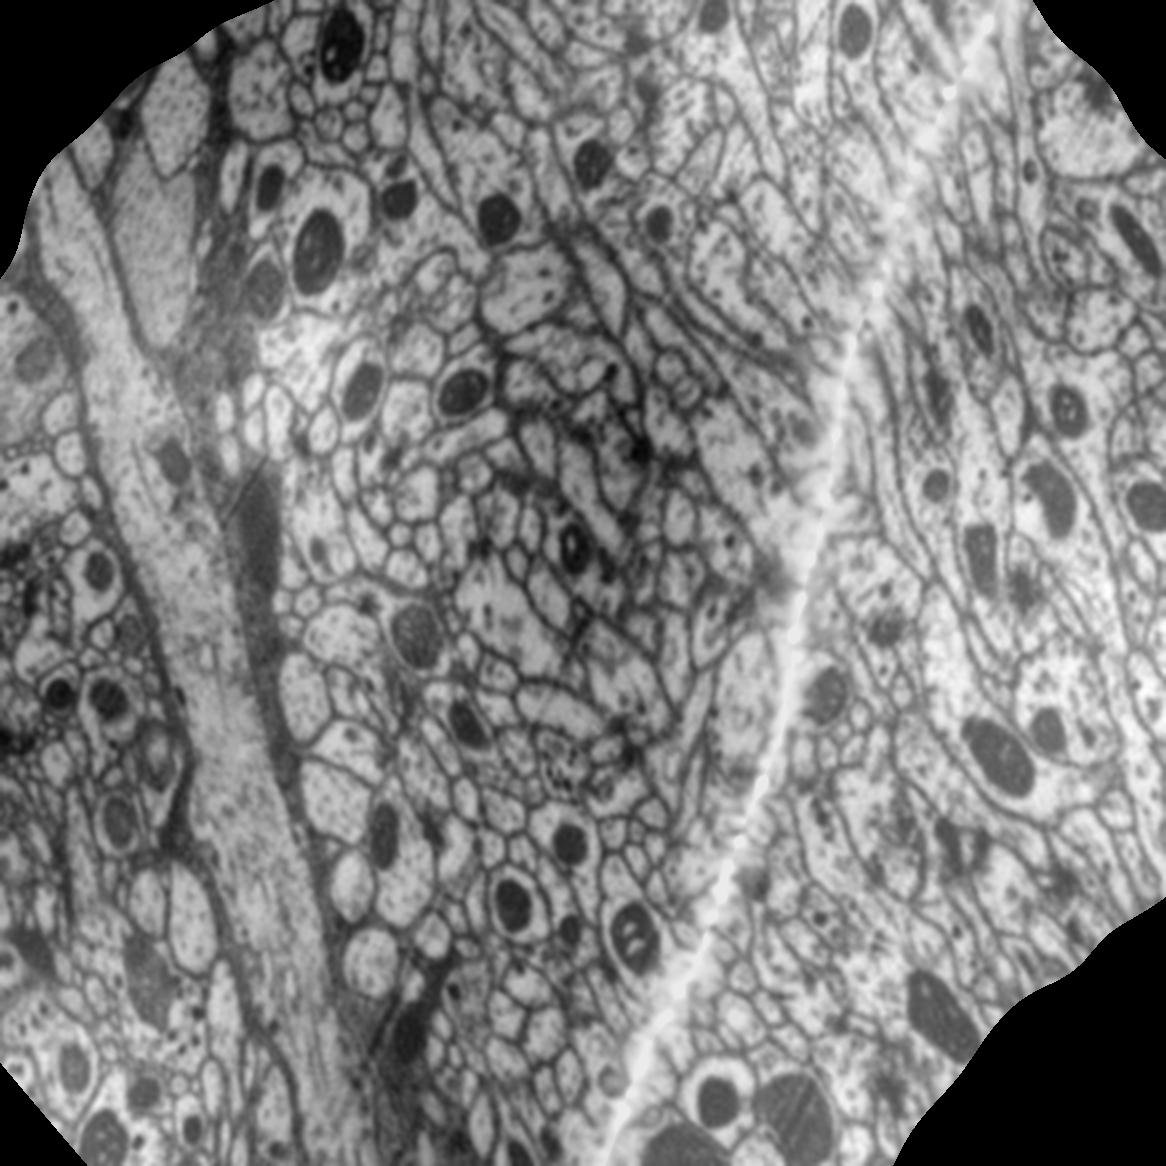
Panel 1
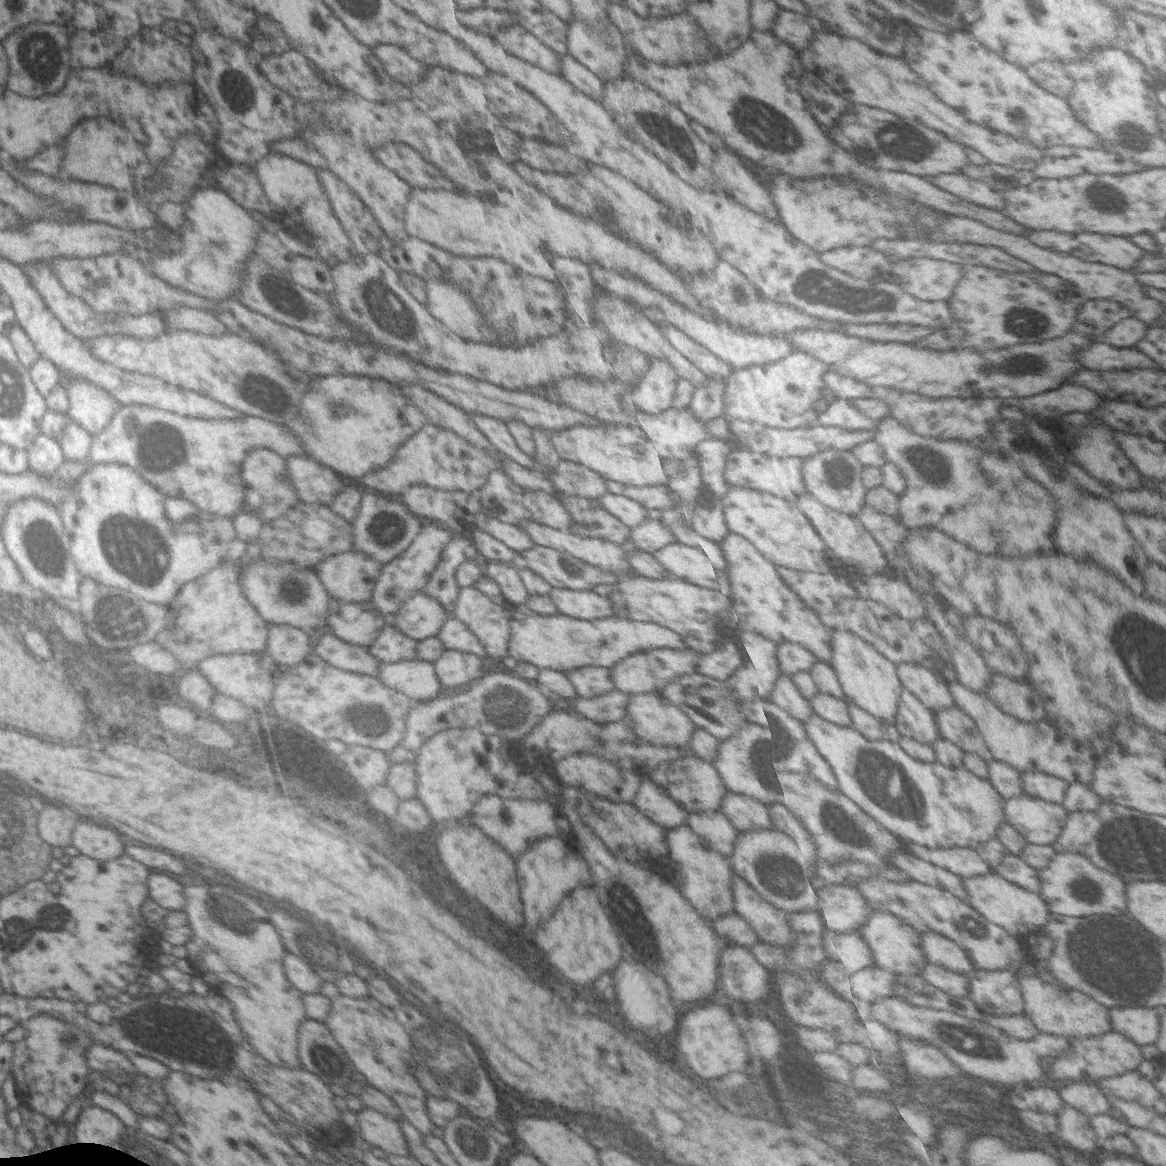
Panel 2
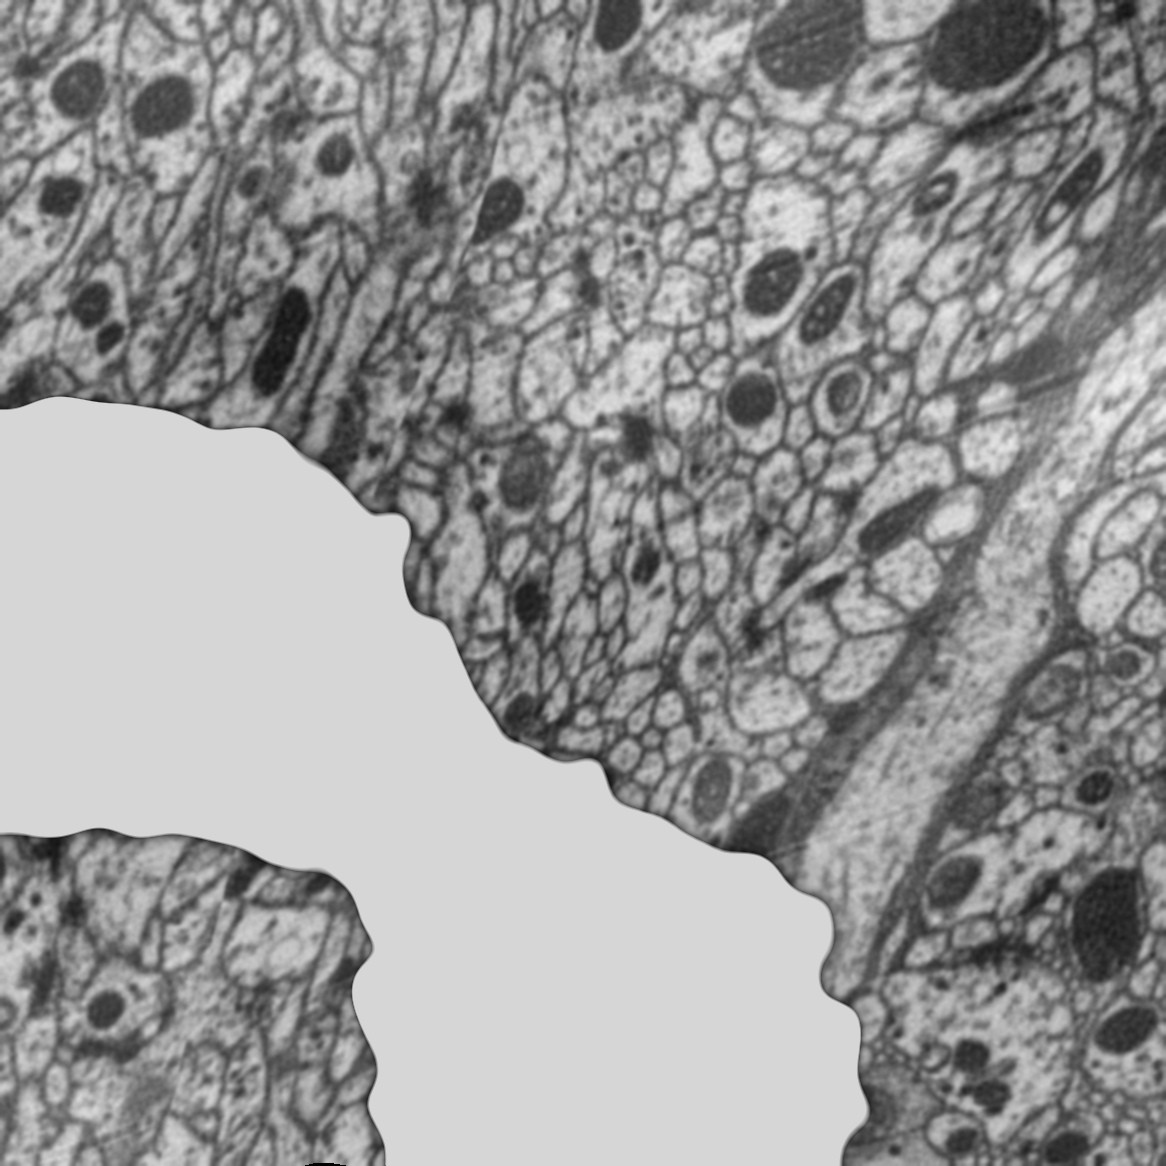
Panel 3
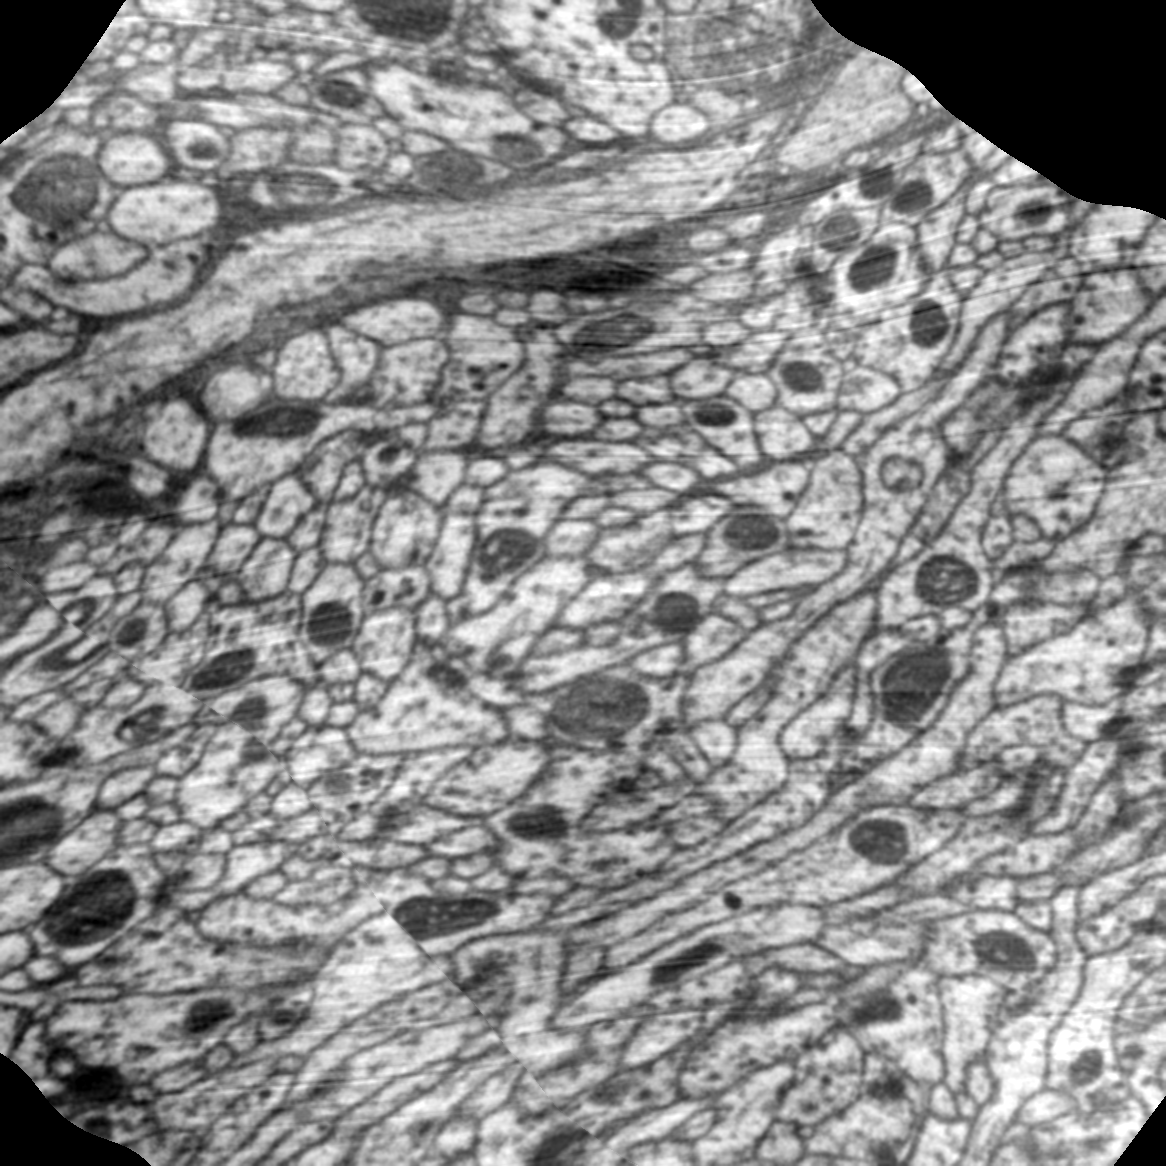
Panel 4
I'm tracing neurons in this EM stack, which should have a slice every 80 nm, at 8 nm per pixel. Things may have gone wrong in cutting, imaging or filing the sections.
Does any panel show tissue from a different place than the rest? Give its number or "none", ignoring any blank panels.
none

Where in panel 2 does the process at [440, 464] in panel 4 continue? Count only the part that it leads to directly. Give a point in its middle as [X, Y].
[609, 708]

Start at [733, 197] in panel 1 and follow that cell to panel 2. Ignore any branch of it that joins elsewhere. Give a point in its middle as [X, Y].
[352, 126]

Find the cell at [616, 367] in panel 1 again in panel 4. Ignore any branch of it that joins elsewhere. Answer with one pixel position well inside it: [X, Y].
[827, 513]

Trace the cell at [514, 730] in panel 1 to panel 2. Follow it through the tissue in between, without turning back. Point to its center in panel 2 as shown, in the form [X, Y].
[658, 723]

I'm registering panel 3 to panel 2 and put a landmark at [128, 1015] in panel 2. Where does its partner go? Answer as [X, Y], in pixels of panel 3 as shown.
[1091, 970]

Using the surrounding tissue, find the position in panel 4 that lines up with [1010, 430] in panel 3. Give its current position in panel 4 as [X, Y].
[154, 442]

